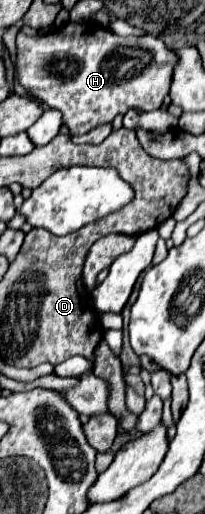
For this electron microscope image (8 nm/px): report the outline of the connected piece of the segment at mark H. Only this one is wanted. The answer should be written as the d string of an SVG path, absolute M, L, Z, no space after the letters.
M66 22L62 28L48 32L46 36L16 36L16 72L18 82L28 90L28 94L40 102L44 102L48 108L56 108L62 112L64 126L68 126L70 134L86 134L98 124L112 124L112 120L118 114L126 114L130 108L150 112L162 106L162 100L166 98L170 90L172 80L172 66L176 64L176 56L172 50L164 46L164 42L158 36L116 36L108 28L94 26L94 24L76 24Z

